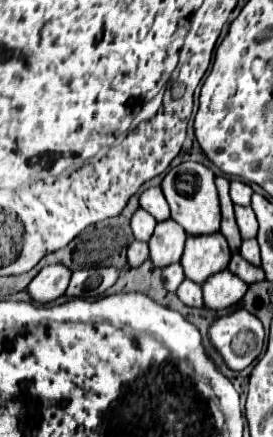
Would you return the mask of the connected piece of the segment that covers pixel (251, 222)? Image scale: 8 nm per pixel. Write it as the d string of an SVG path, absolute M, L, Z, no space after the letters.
M235 206L237 224L243 238L255 238L257 234L257 218L249 206Z

